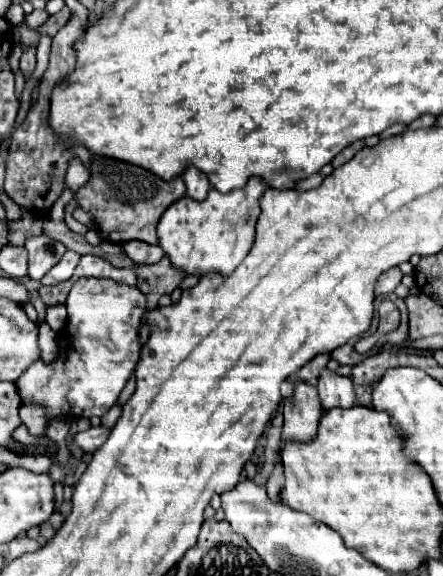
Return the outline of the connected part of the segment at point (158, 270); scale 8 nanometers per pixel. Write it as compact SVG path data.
M163 257L153 265L139 263L137 267L133 267L133 271L137 275L137 285L141 285L141 291L147 295L149 309L155 309L159 297L171 293L185 277L181 269L173 269L173 265L169 265L169 257Z

